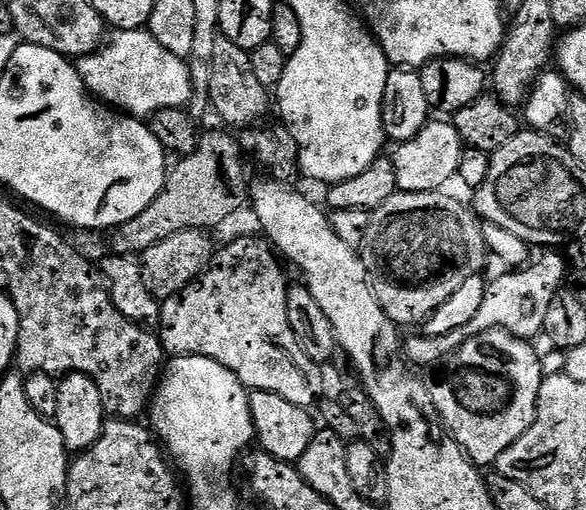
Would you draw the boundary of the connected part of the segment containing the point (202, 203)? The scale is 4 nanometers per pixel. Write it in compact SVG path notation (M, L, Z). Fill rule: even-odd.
M204 132L194 154L179 157L169 167L162 190L138 218L126 222L111 235L111 251L118 256L139 257L150 246L193 230L213 230L224 224L250 200L250 175L244 169L244 152L233 133Z

